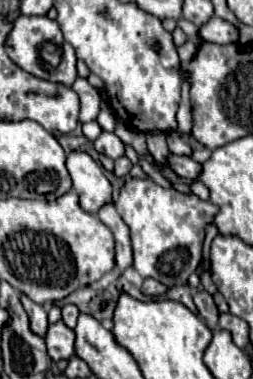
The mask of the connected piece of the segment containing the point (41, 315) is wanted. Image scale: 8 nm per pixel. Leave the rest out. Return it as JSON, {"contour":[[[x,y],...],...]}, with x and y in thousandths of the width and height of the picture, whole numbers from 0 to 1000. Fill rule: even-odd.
{"contour":[[[83,776],[83,802],[99,813],[99,823],[115,828],[115,844],[123,844],[123,871],[138,881],[162,881],[178,887],[178,860],[194,855],[186,850],[186,813],[162,807],[162,802],[138,802],[123,786],[107,786],[99,776]]]}

